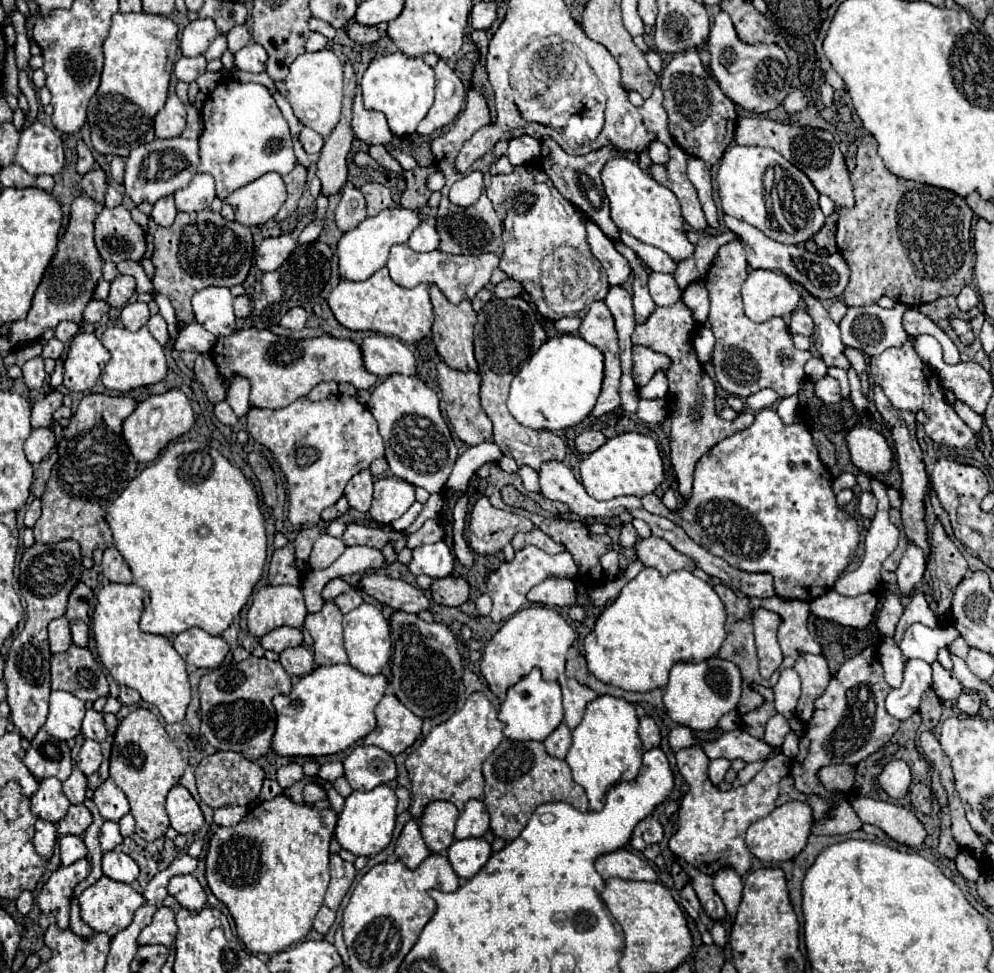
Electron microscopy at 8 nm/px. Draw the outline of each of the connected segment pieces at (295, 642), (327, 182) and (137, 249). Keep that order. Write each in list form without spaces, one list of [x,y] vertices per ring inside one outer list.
[[[289,626],[275,628],[261,638],[261,646],[265,650],[273,650],[273,652],[283,652],[289,646],[301,646],[301,644],[303,644],[301,630],[299,628],[289,628]]]
[[[345,62],[345,96],[343,96],[343,112],[335,130],[325,138],[325,146],[317,160],[317,178],[323,186],[323,196],[335,196],[345,180],[347,180],[347,154],[353,142],[351,130],[351,106],[355,96],[355,74],[351,62]]]
[[[123,206],[103,208],[95,220],[95,244],[105,262],[141,262],[147,252],[145,230]]]

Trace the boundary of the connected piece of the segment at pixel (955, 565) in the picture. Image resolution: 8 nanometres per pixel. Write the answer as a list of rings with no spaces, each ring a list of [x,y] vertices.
[[[935,522],[929,536],[931,536],[931,552],[937,568],[937,580],[941,586],[941,598],[935,616],[939,624],[947,624],[951,620],[951,600],[955,594],[955,586],[959,586],[959,580],[967,576],[967,560],[959,552],[959,548],[947,538],[941,522]]]

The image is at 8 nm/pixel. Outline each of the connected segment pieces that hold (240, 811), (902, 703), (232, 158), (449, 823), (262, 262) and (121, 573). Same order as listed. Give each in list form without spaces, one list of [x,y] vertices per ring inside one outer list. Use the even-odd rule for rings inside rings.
[[[225,806],[225,808],[217,808],[215,810],[215,824],[219,826],[233,826],[237,822],[243,820],[243,816],[247,814],[247,806]]]
[[[907,660],[905,662],[905,678],[903,686],[889,692],[889,700],[885,702],[891,716],[897,720],[905,720],[917,712],[921,694],[931,686],[931,666],[923,660]]]
[[[225,78],[207,96],[203,110],[203,134],[199,138],[199,166],[197,172],[207,172],[215,178],[217,198],[225,200],[237,188],[257,180],[267,172],[281,176],[289,174],[297,158],[293,154],[289,126],[271,98],[269,90],[261,84],[243,84],[235,78]]]
[[[431,802],[423,810],[423,816],[419,820],[421,836],[429,850],[439,854],[441,850],[447,850],[453,844],[453,830],[457,822],[459,810],[451,802]]]
[[[277,236],[277,238],[265,238],[261,246],[255,252],[255,264],[263,272],[273,272],[277,270],[289,254],[295,250],[295,240],[291,236]]]
[[[115,546],[105,548],[101,568],[103,568],[103,576],[111,582],[131,582],[133,580],[127,562],[123,560],[123,556],[119,554],[119,550]]]

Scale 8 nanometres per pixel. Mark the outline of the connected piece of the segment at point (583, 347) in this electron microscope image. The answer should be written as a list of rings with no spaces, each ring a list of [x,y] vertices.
[[[559,334],[549,338],[515,376],[515,380],[511,382],[507,408],[513,414],[513,418],[527,428],[549,432],[565,430],[581,424],[591,414],[601,392],[601,382],[603,382],[603,354],[577,334]]]

